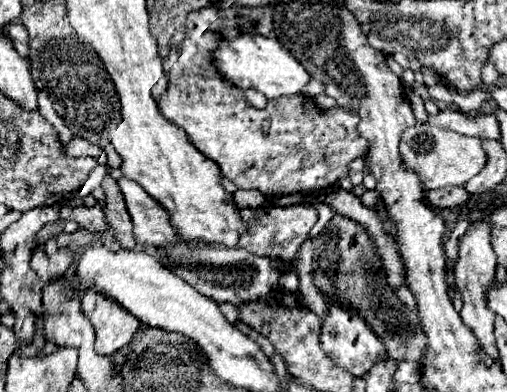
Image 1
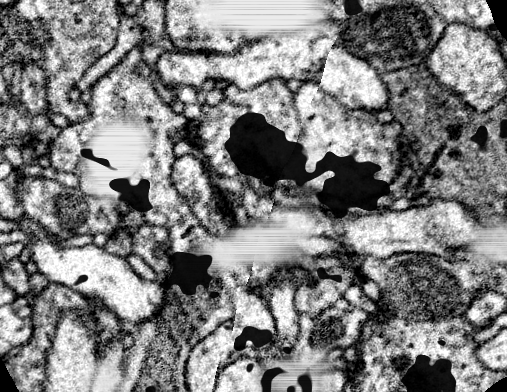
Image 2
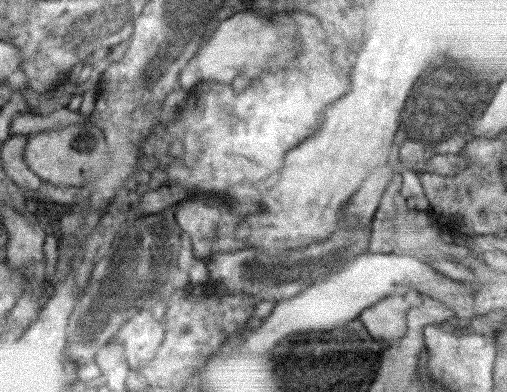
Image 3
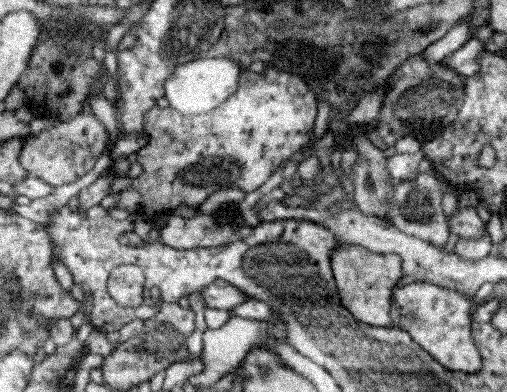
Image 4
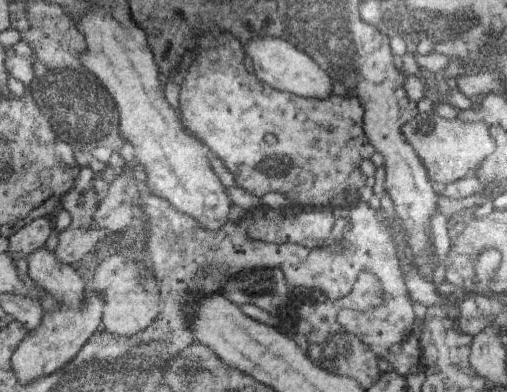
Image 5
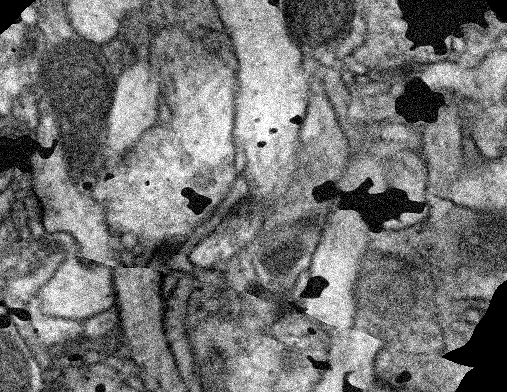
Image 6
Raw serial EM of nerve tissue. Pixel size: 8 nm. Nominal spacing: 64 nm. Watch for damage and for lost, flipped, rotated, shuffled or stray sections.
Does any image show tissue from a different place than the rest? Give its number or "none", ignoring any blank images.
none

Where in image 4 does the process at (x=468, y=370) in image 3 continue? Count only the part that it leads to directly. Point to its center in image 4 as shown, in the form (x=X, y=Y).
(x=440, y=320)

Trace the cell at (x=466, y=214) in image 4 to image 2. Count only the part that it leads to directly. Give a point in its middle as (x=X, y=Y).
(x=333, y=383)

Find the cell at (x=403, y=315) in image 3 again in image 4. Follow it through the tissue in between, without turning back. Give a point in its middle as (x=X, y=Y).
(x=366, y=280)

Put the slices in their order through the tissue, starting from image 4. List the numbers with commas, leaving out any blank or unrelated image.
4, 2, 5, 6, 1, 3

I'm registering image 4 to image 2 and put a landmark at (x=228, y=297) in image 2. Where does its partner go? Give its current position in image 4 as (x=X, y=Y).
(x=311, y=250)

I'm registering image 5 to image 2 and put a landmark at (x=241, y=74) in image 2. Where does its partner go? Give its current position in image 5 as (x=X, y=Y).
(x=379, y=134)

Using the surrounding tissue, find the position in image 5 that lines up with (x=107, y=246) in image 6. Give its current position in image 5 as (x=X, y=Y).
(x=383, y=159)

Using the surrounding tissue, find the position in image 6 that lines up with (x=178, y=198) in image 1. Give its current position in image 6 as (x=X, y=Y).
(x=283, y=133)

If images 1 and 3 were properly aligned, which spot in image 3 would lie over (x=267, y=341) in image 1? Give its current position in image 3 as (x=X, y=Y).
(x=216, y=335)

